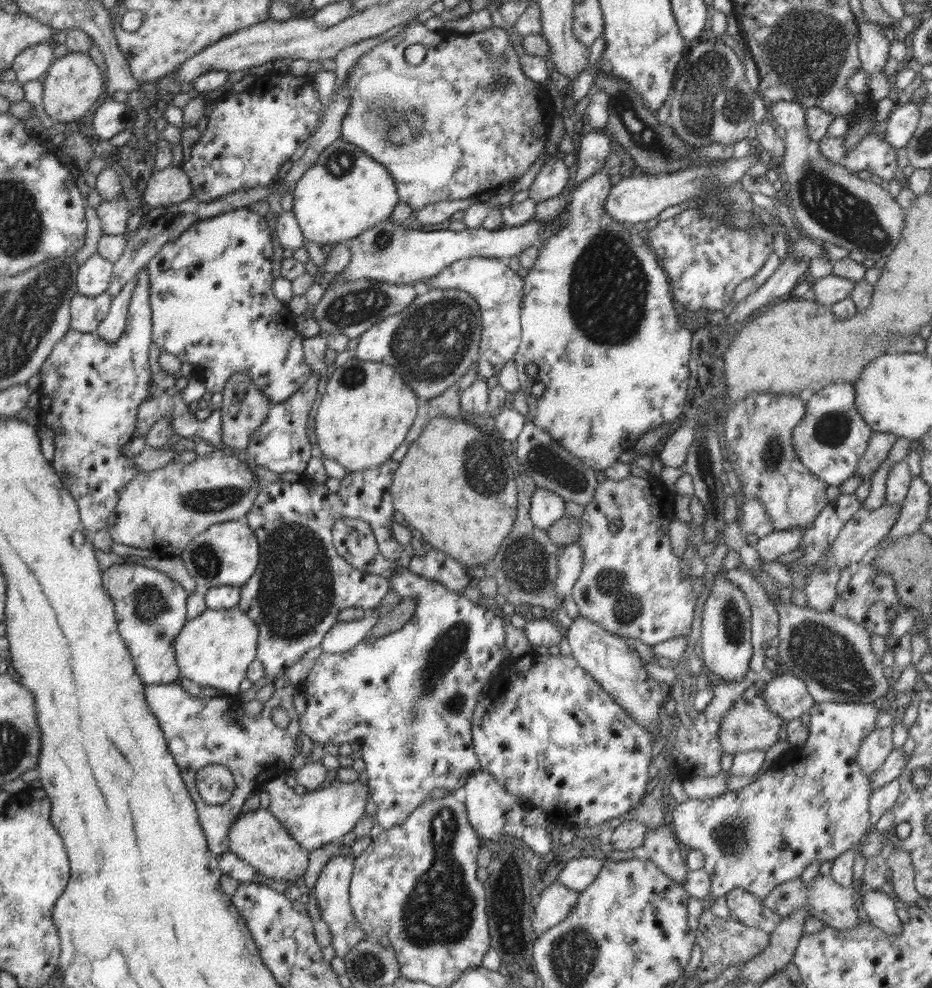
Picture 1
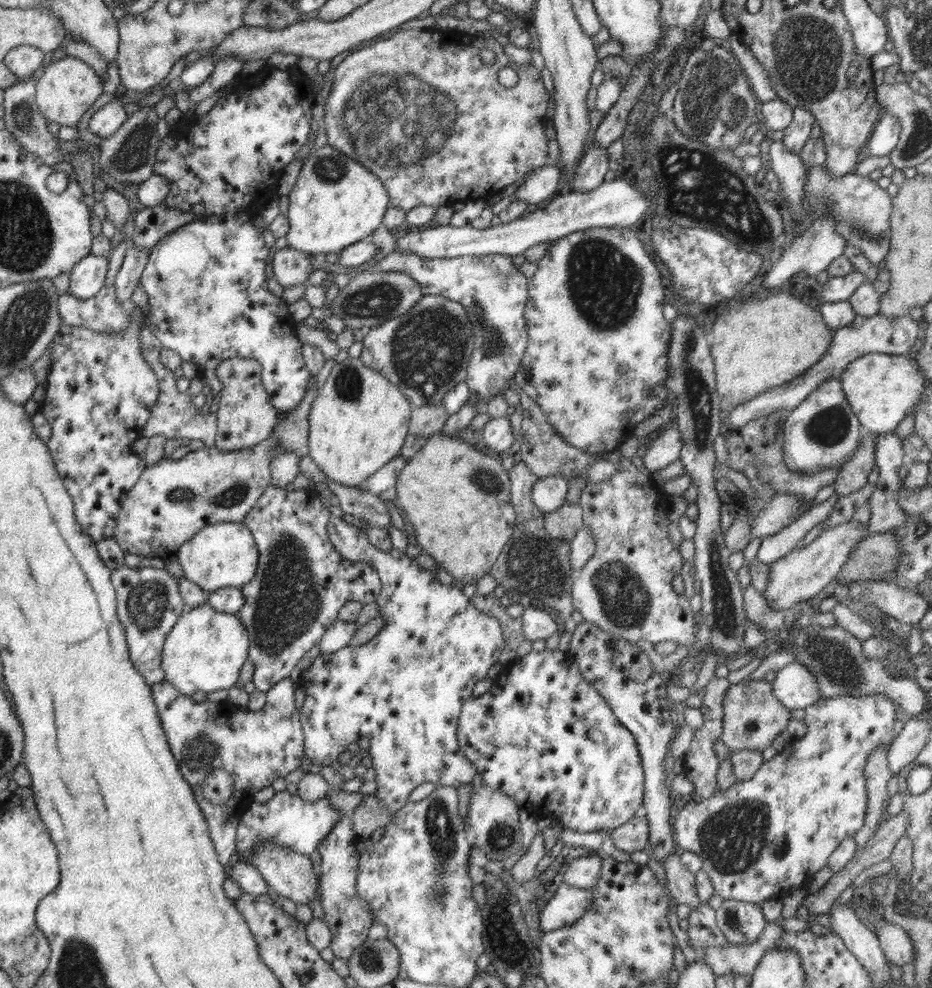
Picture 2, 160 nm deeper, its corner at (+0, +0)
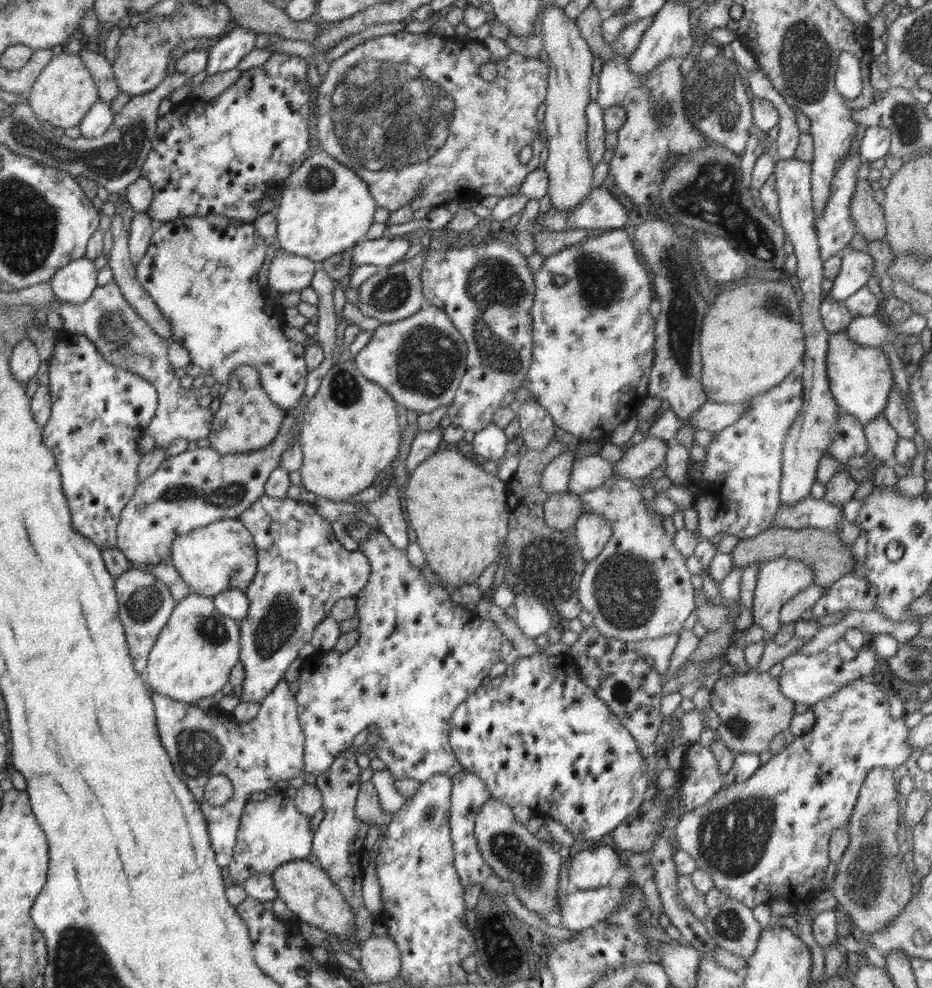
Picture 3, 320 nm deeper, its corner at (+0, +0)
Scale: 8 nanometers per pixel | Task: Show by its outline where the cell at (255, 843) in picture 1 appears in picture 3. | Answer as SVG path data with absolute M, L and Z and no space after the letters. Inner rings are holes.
M296 859L281 864L271 875L277 896L294 914L295 923L308 922L324 932L330 932L339 942L349 940L355 934L355 916L347 900L317 864L306 859Z

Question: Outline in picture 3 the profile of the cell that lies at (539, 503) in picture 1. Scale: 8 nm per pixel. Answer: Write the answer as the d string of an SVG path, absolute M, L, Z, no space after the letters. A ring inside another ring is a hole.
M566 450L556 456L554 460L551 460L542 471L541 487L547 492L548 496L565 493L569 490L568 480L575 459L574 452Z

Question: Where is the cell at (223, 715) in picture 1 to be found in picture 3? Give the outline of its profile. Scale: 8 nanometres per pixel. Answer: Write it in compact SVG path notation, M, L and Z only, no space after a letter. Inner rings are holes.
M279 680L270 695L261 702L259 713L248 722L236 722L230 712L224 713L219 707L204 711L197 704L177 702L168 696L154 692L152 692L151 698L155 707L157 729L162 746L168 753L174 772L190 789L200 805L218 866L226 866L231 861L237 840L237 830L240 826L239 820L245 804L249 801L250 794L264 792L268 788L275 787L276 782L280 782L280 780L289 781L304 773L305 736L298 718L296 698L290 693L288 681ZM216 774L228 777L233 784L233 797L222 806L212 806L203 797L205 784L212 775Z

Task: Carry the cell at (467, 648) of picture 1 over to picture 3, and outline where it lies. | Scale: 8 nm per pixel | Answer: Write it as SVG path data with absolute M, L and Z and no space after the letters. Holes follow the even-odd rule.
M377 528L376 531L370 533L365 539L361 539L358 548L360 552L363 552L368 557L370 567L372 567L366 588L356 598L356 614L358 614L358 620L360 621L357 629L358 635L360 635L358 636L358 642L346 652L334 650L315 652L315 655L304 660L299 671L299 688L295 698L298 704L297 711L300 726L305 736L305 751L303 756L305 767L303 770L304 772L308 772L308 774L314 774L316 777L322 775L331 767L333 760L340 752L354 745L353 740L358 732L362 732L362 730L370 728L372 724L376 724L378 730L380 730L380 736L382 736L382 744L380 745L382 749L377 753L377 757L387 764L386 769L391 772L395 780L414 778L414 780L419 780L420 783L423 783L434 775L448 775L452 778L462 770L463 766L458 762L449 743L451 716L456 711L456 708L481 686L480 683L482 680L486 676L489 676L491 666L499 661L499 648L502 642L504 642L502 632L491 621L480 619L476 612L464 608L462 604L453 603L450 598L450 587L430 584L423 576L421 568L414 568L410 564L406 552L396 548L380 529Z

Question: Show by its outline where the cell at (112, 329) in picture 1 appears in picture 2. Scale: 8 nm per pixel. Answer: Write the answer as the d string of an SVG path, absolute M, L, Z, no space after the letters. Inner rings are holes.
M128 246L123 263L118 271L115 280L115 293L118 302L130 311L132 304L131 296L134 289L140 285L144 267L149 263L149 252L140 247Z

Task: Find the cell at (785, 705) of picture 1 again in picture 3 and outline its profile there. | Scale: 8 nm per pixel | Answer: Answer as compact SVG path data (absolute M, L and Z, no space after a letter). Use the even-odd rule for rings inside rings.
M869 641L857 651L856 658L849 662L842 661L837 654L830 655L825 650L809 656L800 653L791 654L782 661L783 669L777 676L780 692L790 702L805 704L812 708L816 703L833 696L837 690L853 680L874 677L877 658Z

